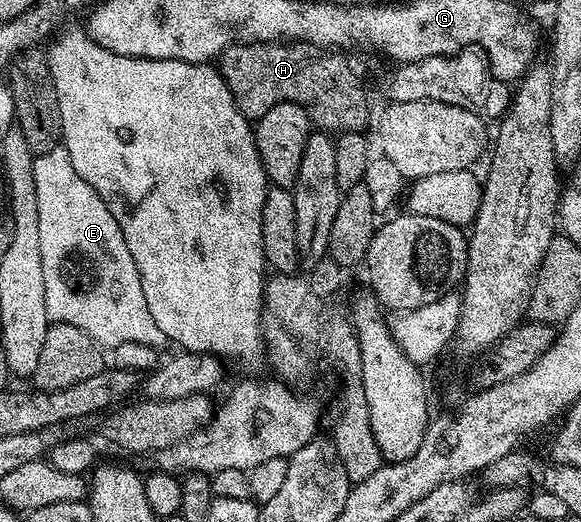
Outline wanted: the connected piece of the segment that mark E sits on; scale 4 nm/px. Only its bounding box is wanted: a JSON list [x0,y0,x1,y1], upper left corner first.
[32,144,169,350]

